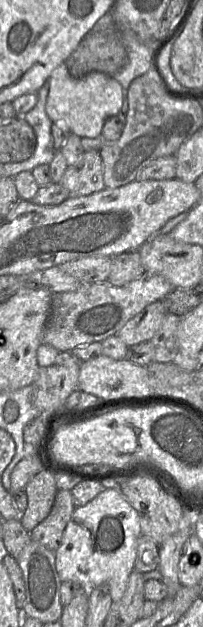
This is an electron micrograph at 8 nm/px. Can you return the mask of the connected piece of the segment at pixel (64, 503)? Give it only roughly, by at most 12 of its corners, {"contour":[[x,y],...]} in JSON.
{"contour":[[59,489],[49,515],[29,532],[56,551],[75,508]]}

